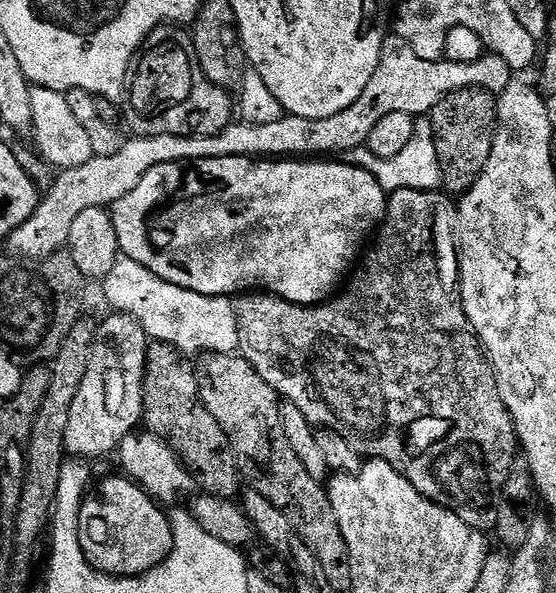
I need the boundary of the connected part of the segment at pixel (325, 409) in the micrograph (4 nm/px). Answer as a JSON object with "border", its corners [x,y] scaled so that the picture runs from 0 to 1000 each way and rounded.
{"border":[[[721,317],[698,324],[692,339],[692,368],[685,371],[667,415],[647,432],[638,455],[626,465],[624,476],[601,496],[597,504],[572,511],[568,518],[531,514],[482,494],[435,494],[417,506],[423,528],[423,548],[430,555],[430,592],[442,609],[495,656],[511,678],[531,683],[545,703],[567,723],[583,723],[610,730],[638,764],[658,776],[687,774],[696,777],[761,838],[775,847],[804,855],[818,863],[826,879],[847,885],[858,895],[879,899],[897,879],[897,838],[905,831],[905,816],[912,798],[919,798],[923,776],[932,772],[933,749],[930,727],[923,720],[923,705],[897,669],[894,636],[879,617],[878,605],[858,577],[858,567],[844,556],[840,528],[833,528],[829,506],[829,469],[822,459],[822,406],[818,401],[818,342],[806,327],[791,320],[755,322],[754,319]]]}

